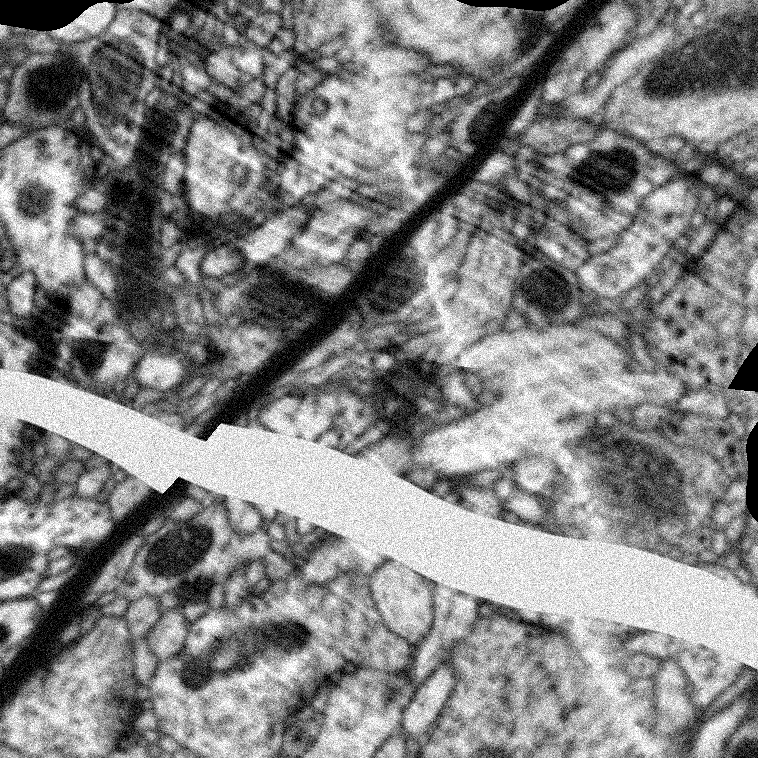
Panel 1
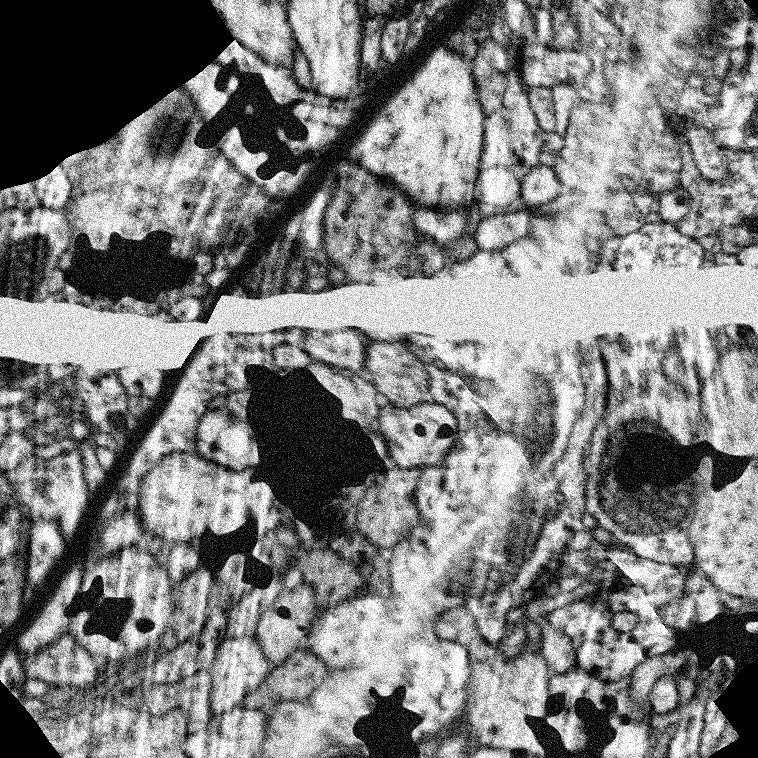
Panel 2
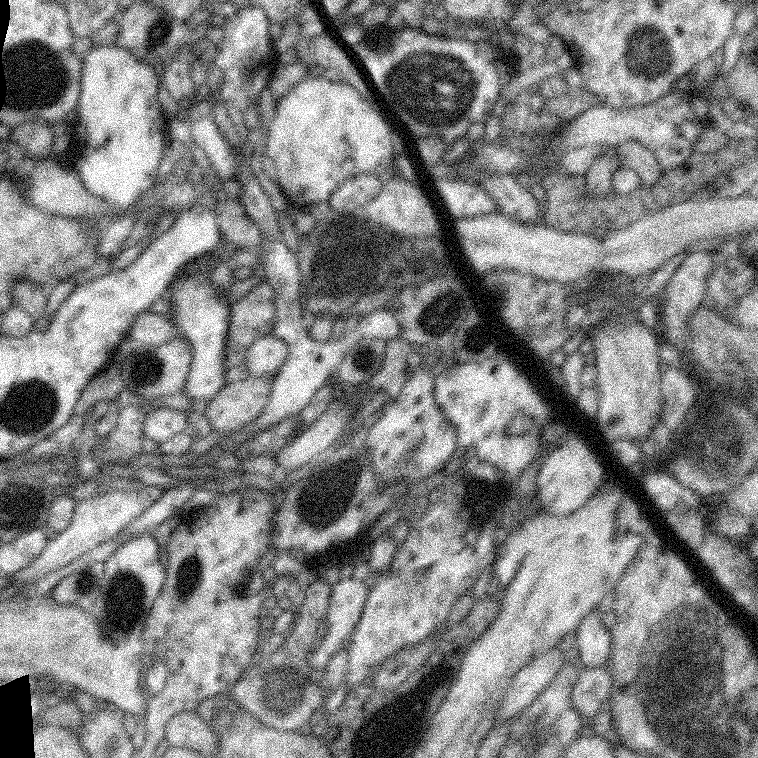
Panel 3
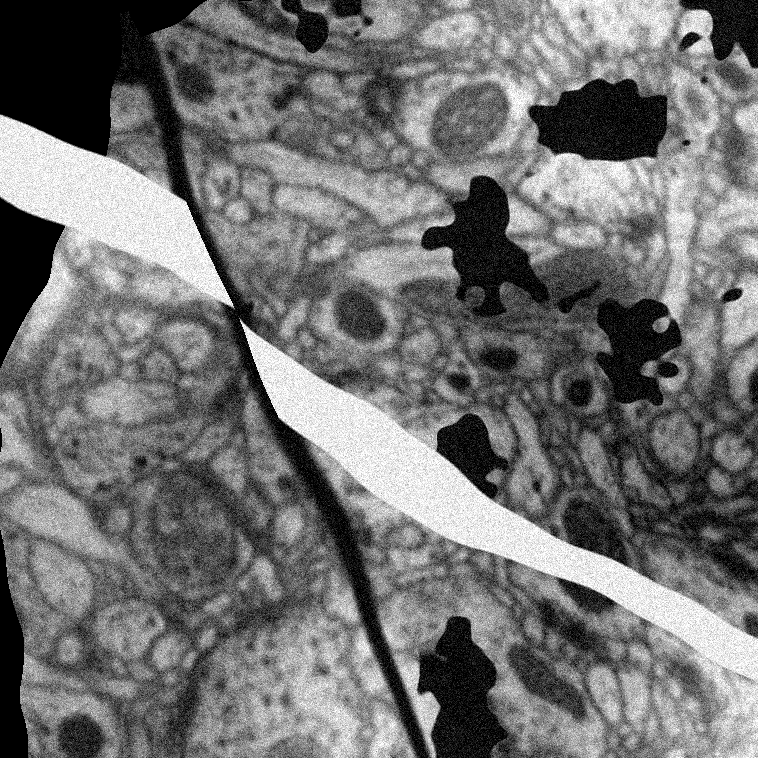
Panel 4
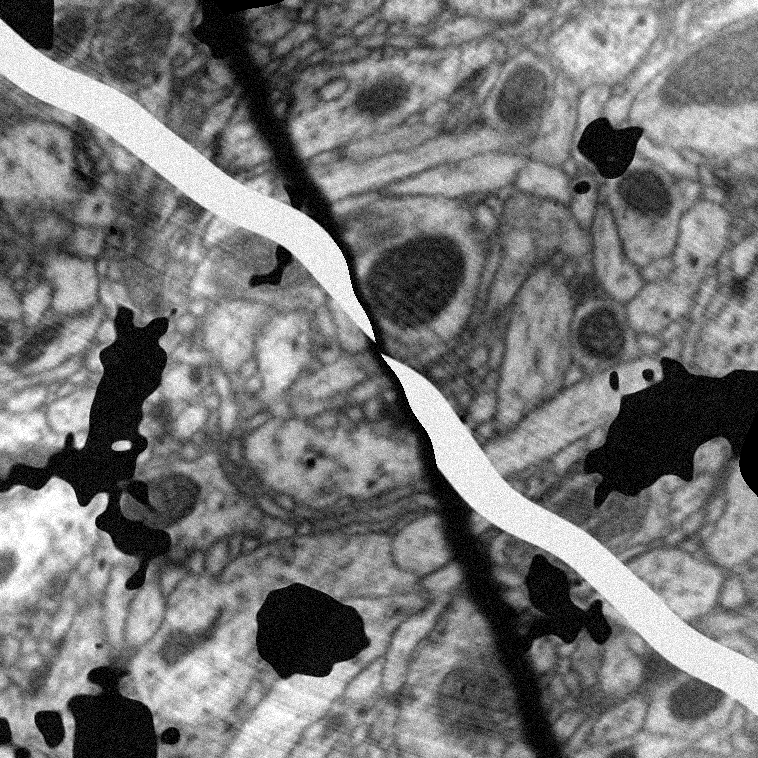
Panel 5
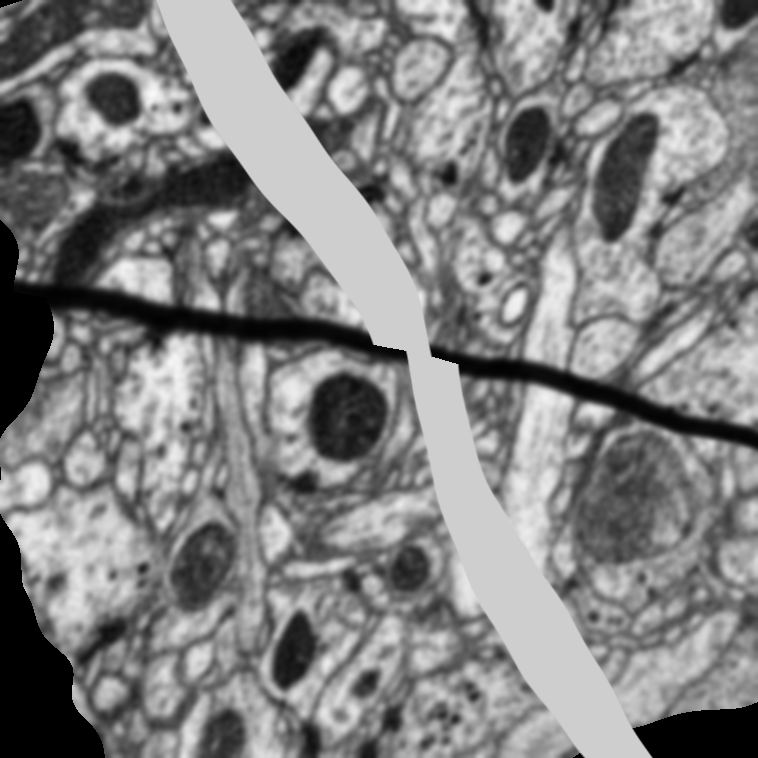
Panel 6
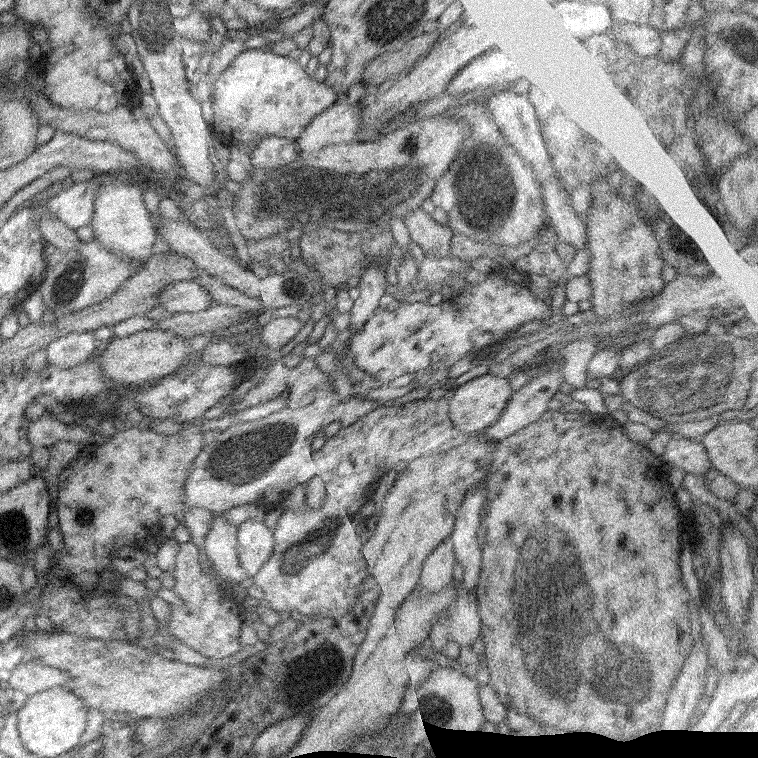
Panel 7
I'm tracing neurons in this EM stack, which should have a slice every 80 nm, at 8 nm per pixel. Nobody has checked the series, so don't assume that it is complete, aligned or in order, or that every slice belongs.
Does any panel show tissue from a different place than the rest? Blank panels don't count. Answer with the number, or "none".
2

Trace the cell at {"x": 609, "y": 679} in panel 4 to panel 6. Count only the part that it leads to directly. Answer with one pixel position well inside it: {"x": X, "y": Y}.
{"x": 598, "y": 118}

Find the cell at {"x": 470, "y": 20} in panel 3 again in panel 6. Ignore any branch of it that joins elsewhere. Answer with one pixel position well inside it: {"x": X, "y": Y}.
{"x": 84, "y": 462}

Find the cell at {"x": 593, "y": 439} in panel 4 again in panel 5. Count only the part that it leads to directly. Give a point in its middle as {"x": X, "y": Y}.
{"x": 193, "y": 418}

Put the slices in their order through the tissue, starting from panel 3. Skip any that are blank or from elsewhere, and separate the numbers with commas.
3, 4, 7, 5, 1, 6

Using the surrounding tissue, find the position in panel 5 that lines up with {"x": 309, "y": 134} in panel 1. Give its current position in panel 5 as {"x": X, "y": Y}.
{"x": 307, "y": 118}

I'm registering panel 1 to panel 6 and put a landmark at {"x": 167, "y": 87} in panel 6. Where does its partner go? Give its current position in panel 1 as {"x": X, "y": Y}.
{"x": 30, "y": 254}

